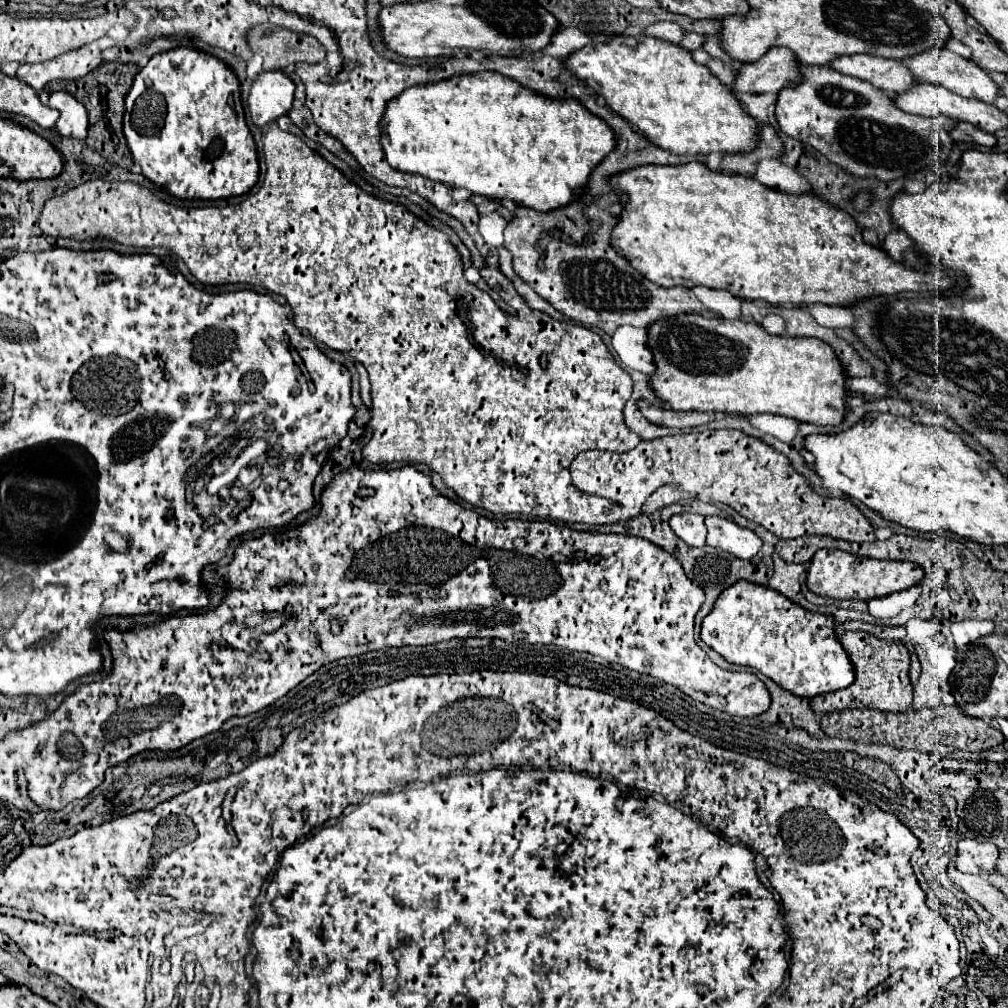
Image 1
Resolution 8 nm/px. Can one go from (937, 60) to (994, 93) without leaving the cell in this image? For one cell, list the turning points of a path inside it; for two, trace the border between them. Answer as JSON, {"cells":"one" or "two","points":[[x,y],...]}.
{"cells":"one","points":[[962,82]]}

